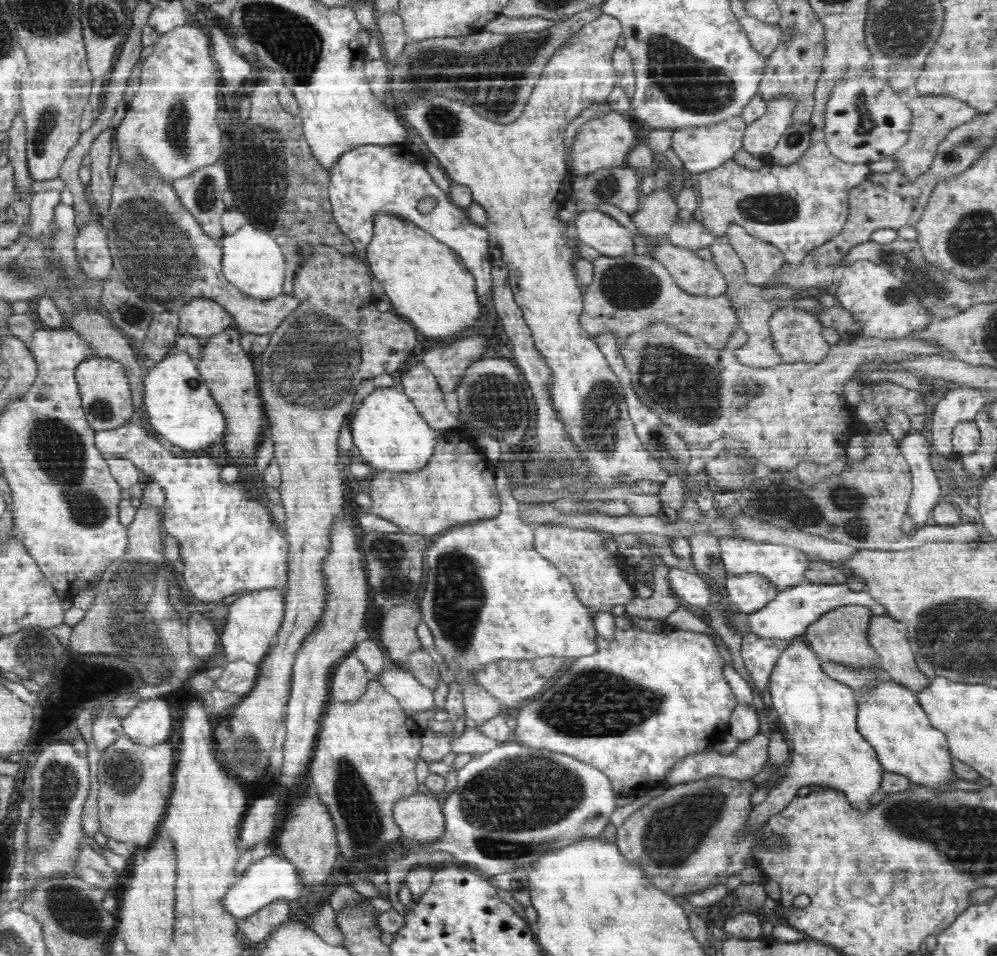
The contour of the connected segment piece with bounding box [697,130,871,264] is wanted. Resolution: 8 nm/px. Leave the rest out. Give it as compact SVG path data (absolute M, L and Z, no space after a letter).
M813 130L810 147L792 164L764 165L752 170L730 159L722 166L698 173L698 192L701 196L698 214L706 231L716 237L725 235L730 225L740 225L755 240L774 245L787 262L799 264L808 252L841 232L849 215L849 192L865 181L870 173L868 164L853 165L836 158L825 143L824 130Z

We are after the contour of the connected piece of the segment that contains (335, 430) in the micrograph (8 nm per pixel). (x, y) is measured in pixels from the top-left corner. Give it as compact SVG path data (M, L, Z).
M318 247L315 257L309 258L296 272L292 295L302 304L290 313L286 320L269 335L268 346L261 352L261 371L258 374L259 397L262 399L266 418L266 432L271 435L274 445L274 458L282 472L279 492L285 509L285 534L289 543L287 559L288 582L285 598L285 621L277 632L278 646L269 650L268 656L259 664L256 686L248 693L248 698L234 710L226 724L220 724L216 736L220 766L231 778L240 778L244 786L252 786L262 780L262 774L270 760L270 750L274 740L282 738L276 734L282 724L284 706L291 695L293 662L306 635L322 622L326 606L326 581L320 563L330 550L330 527L334 518L347 515L344 501L347 496L346 478L342 476L338 463L338 437L344 422L348 421L354 409L354 398L362 382L374 377L392 374L398 370L406 356L416 346L416 332L413 325L393 311L380 312L376 309L377 297L372 295L372 272L367 263L354 256L343 256L334 248Z

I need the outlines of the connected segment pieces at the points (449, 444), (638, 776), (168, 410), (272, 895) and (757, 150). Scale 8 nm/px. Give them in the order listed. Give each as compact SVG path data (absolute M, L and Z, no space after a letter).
M462 430L434 432L438 435L432 460L418 473L380 473L370 478L371 512L397 526L399 532L429 538L460 525L496 518L500 497L493 467L479 446Z
M652 624L642 626L632 626L626 630L616 627L614 640L608 641L604 637L597 636L598 650L590 656L583 656L573 660L574 666L566 666L566 672L556 678L556 682L546 690L546 694L534 698L528 702L525 708L519 710L516 719L516 728L512 731L512 739L530 748L544 748L552 750L585 762L598 770L601 770L611 782L613 791L617 795L638 794L660 785L666 776L670 774L676 762L684 761L688 756L704 751L707 747L714 746L715 742L720 742L729 732L729 718L732 711L736 708L736 697L732 694L724 674L722 674L722 658L714 648L714 642L706 636L706 633L683 631L676 628L657 631Z
M180 351L166 356L158 366L149 369L144 385L147 426L160 434L167 445L180 446L184 450L198 450L212 442L220 443L220 438L226 432L225 415L189 354Z
M276 852L265 856L249 864L244 871L245 877L238 881L232 888L222 903L224 907L238 918L244 920L251 914L257 913L264 906L274 901L290 901L298 898L299 893L303 893L300 882L297 880L297 874L290 861L286 857L278 856Z
M778 98L766 103L766 112L746 127L743 137L743 149L754 157L769 154L791 125L793 102Z

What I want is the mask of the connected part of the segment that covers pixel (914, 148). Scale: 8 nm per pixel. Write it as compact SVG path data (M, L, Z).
M911 93L908 95L907 103L907 108L911 112L910 139L891 156L896 157L896 161L898 161L898 166L894 168L895 172L900 172L905 182L914 182L918 176L921 176L932 166L938 147L942 144L942 140L954 130L954 127L970 122L972 118L980 115L981 112L957 98L942 95L917 95Z

